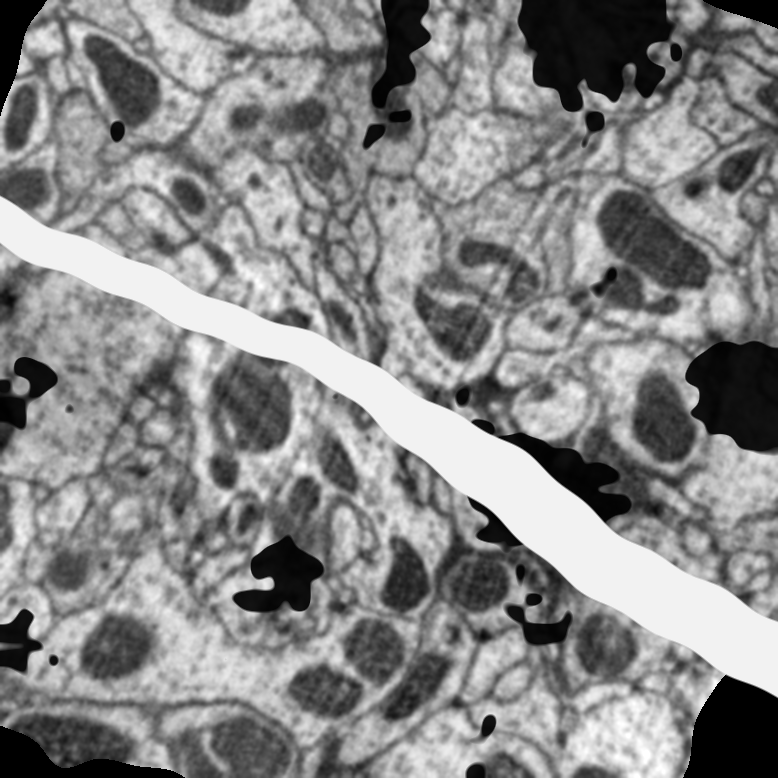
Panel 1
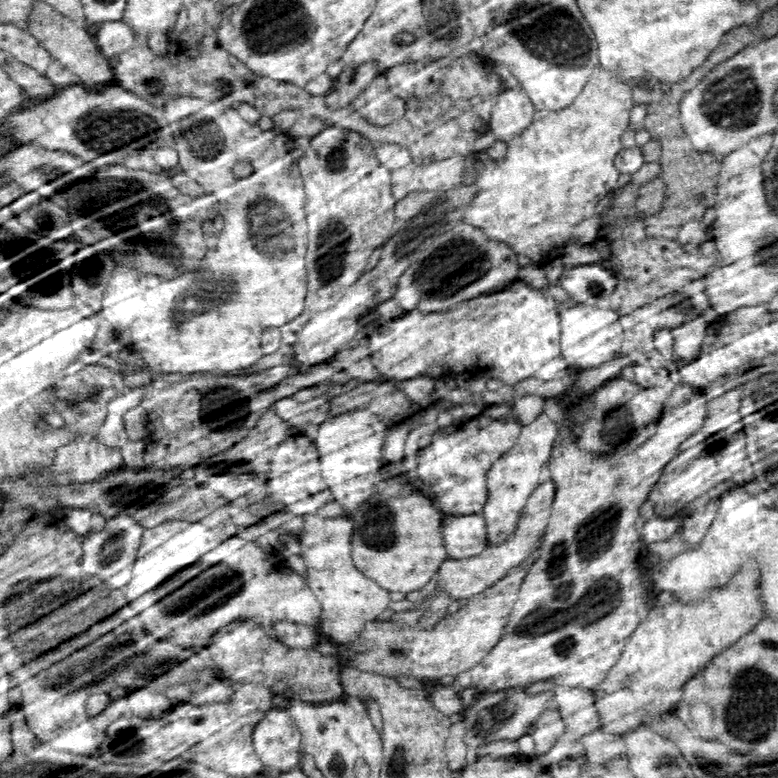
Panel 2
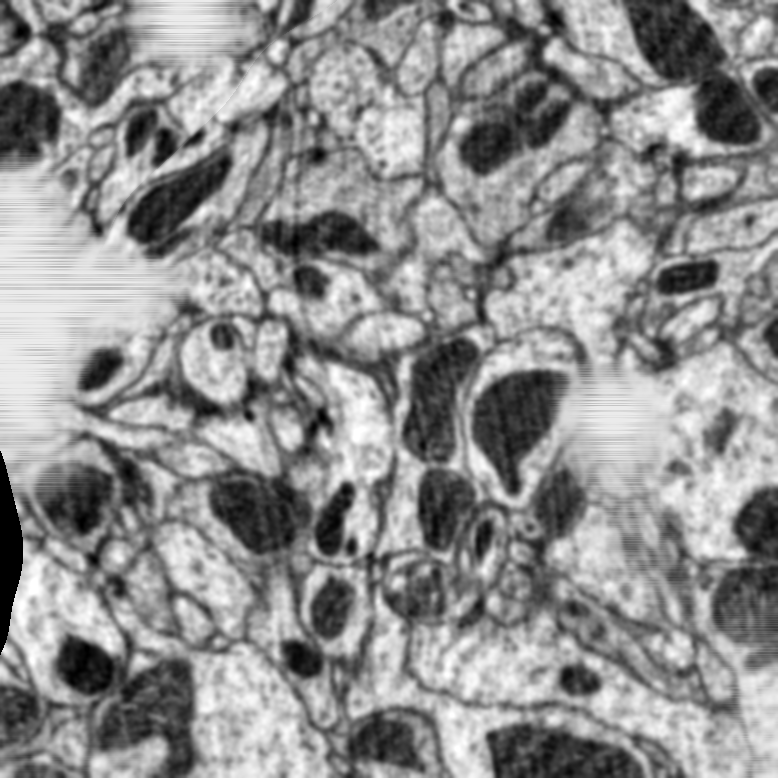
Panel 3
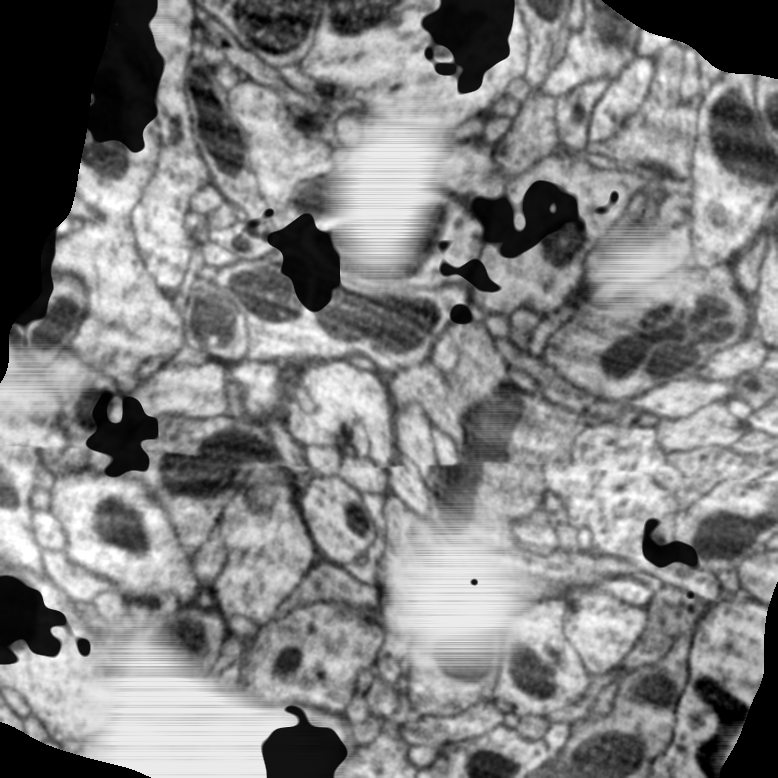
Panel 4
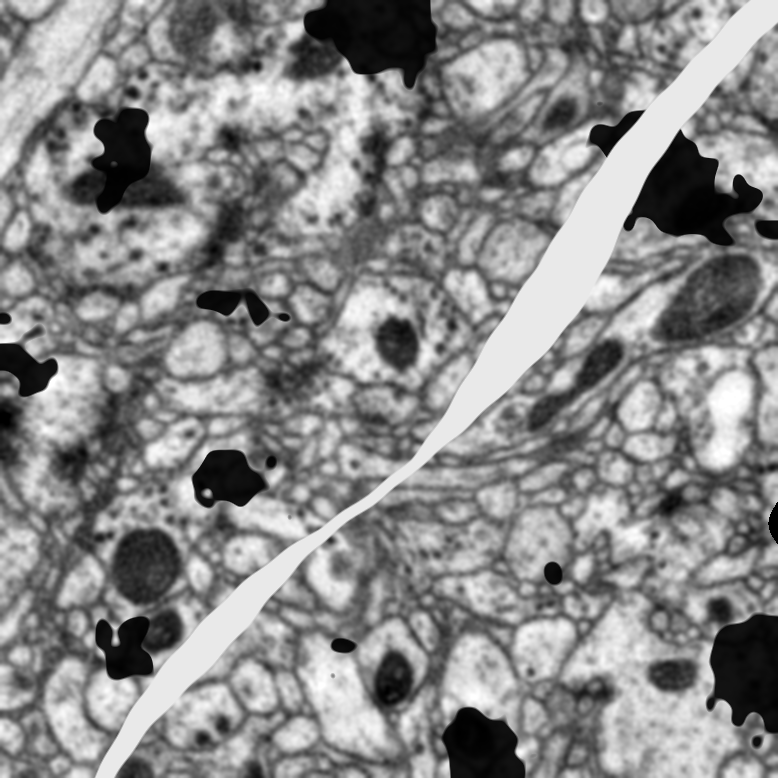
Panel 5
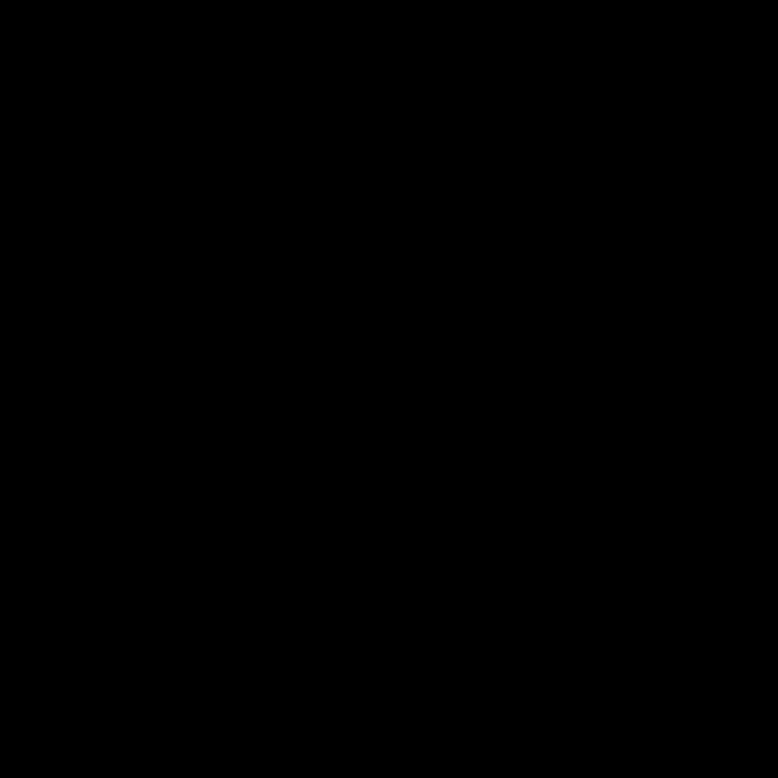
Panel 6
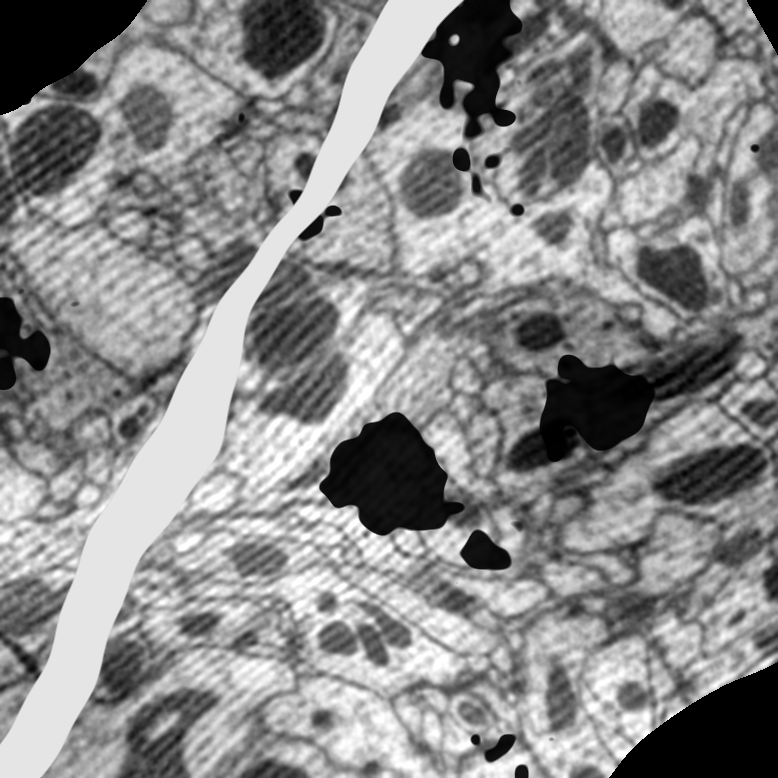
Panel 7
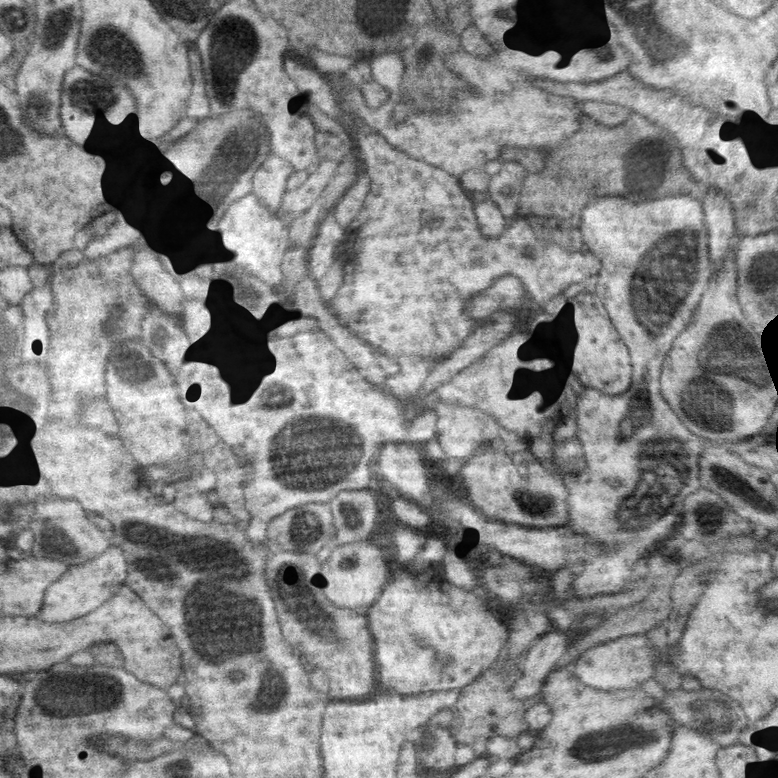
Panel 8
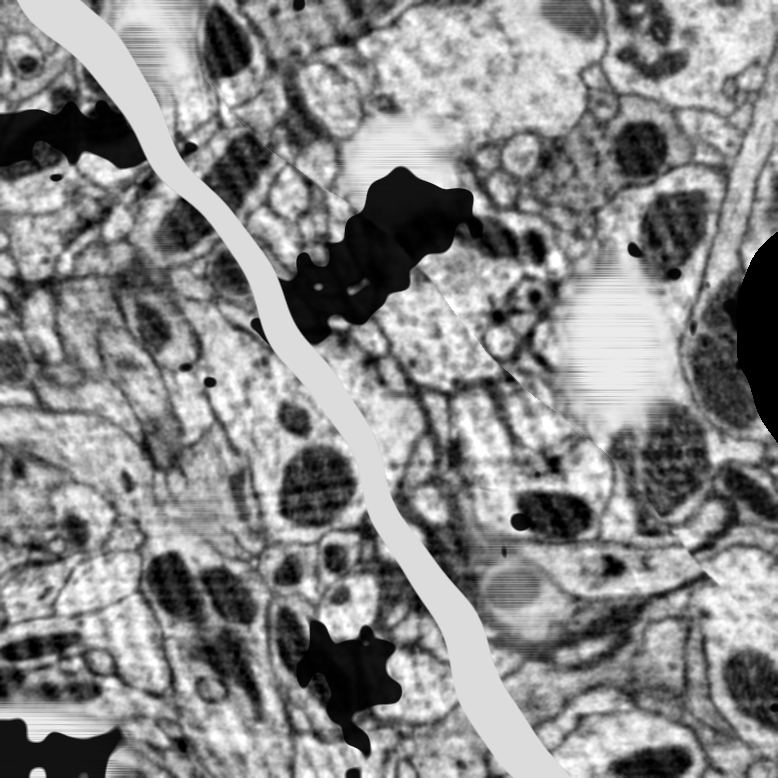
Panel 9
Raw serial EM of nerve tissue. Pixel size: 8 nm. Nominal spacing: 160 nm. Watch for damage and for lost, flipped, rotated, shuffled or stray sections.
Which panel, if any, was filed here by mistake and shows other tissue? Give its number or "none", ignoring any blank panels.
5

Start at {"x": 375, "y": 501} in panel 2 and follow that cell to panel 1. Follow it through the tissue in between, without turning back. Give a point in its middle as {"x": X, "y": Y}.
{"x": 549, "y": 410}

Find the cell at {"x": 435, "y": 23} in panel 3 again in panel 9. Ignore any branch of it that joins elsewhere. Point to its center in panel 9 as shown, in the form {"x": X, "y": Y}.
{"x": 107, "y": 400}

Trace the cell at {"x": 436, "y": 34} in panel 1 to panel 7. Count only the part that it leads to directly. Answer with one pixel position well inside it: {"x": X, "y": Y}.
{"x": 444, "y": 221}

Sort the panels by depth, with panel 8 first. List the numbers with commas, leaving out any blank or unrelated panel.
8, 9, 1, 3, 4, 7, 2

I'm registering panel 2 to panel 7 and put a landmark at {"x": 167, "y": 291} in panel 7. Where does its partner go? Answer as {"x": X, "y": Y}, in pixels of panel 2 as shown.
{"x": 510, "y": 200}

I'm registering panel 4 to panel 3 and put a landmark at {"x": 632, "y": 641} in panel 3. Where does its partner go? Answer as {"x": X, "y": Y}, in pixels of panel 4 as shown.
{"x": 217, "y": 109}

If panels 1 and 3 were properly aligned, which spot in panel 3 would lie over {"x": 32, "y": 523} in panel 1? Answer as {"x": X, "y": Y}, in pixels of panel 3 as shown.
{"x": 695, "y": 595}

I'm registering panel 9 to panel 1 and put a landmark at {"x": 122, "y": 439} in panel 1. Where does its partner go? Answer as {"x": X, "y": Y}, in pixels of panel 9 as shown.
{"x": 526, "y": 141}

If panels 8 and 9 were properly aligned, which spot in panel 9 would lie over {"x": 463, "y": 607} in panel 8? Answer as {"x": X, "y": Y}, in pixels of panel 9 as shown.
{"x": 435, "y": 646}

